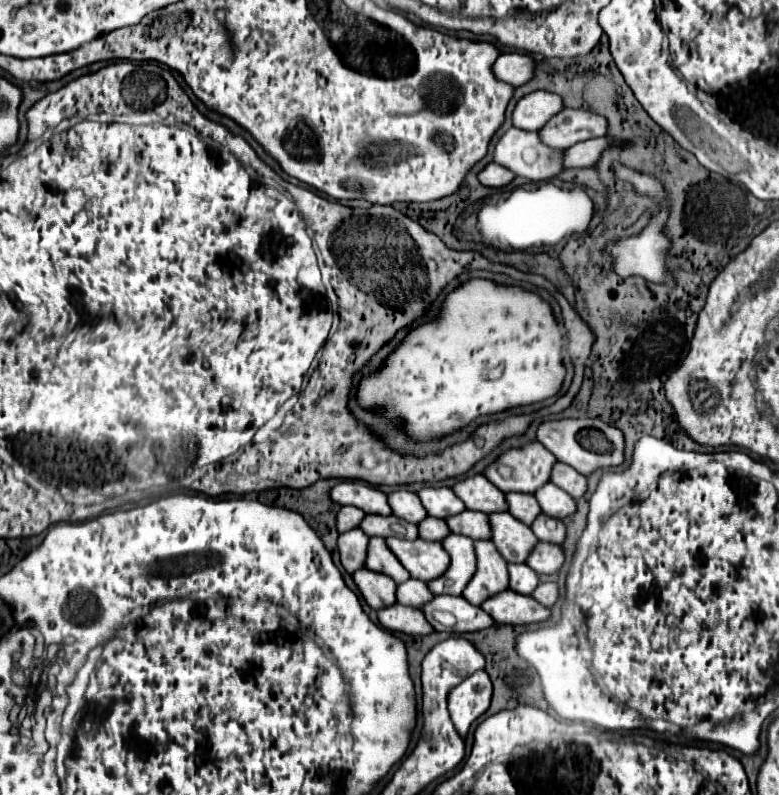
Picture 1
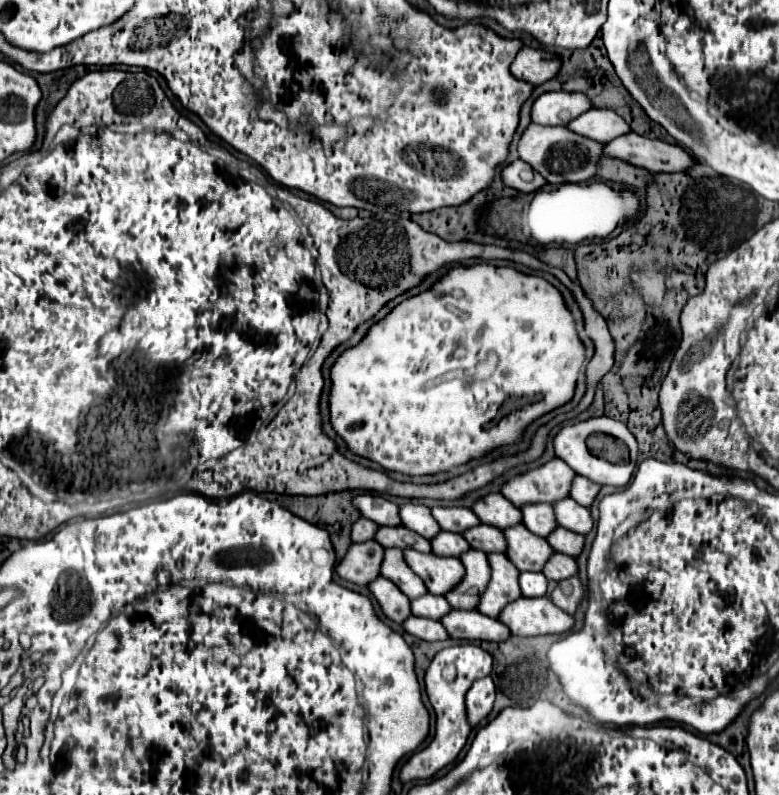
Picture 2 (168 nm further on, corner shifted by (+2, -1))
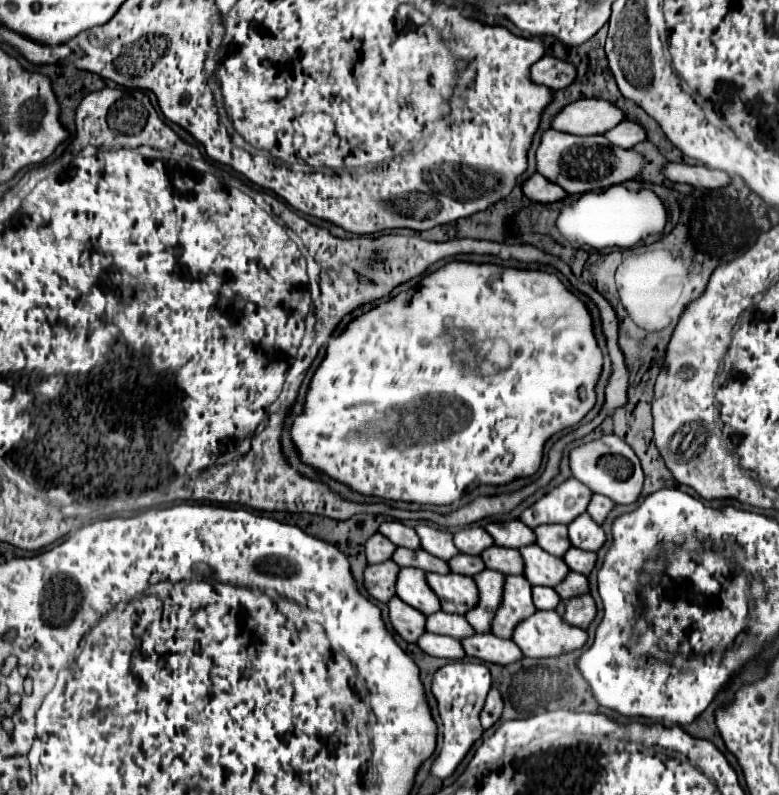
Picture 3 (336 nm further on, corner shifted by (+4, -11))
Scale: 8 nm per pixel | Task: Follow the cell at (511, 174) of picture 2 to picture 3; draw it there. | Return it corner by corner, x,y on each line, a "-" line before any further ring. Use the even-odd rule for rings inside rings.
533,174
525,184
523,184
523,194
533,200
533,202
543,202
543,204
551,204
551,202
559,202
567,196
567,192
555,184
545,180
541,174

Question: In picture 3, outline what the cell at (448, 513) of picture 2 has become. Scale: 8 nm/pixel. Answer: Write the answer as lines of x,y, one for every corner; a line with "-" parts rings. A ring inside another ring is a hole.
463,528
455,534
455,546
463,552
463,554
471,554
471,556
479,556
483,550
487,550
489,546
493,546
493,538
485,532
485,528

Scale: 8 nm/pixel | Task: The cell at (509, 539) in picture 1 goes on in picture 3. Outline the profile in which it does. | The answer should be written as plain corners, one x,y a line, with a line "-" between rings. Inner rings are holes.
537,544
523,546
523,548
519,548
519,552
525,560
525,578
533,586
555,588
569,574
569,566
565,566
565,562
561,558
551,556

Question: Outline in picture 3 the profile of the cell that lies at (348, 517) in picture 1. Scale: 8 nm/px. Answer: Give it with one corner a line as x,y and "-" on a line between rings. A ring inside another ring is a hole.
373,534
367,544
365,544
365,554
367,554
367,562
369,564
381,564
385,560
391,560
393,552
395,552
395,544
391,540
387,540
383,534

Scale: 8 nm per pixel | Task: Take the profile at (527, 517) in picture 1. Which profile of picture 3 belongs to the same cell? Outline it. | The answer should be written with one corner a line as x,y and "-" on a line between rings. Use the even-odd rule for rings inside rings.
547,524
547,526
539,526
535,528
535,534
537,534
537,544
553,554
553,556
563,556
569,548
571,548
571,542
569,542
569,534
567,534
567,528
563,524

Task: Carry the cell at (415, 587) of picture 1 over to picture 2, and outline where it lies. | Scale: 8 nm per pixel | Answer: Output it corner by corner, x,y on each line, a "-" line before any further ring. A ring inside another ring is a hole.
429,592
411,600
411,612
415,616
439,620
447,610
451,610
447,600
443,596
435,596
435,594
429,594

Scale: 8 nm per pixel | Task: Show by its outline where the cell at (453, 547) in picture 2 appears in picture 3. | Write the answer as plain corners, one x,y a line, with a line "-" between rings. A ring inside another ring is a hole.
459,554
453,560
449,560
449,566
453,572
463,576
475,576
485,570
485,564
479,556
465,556
465,554

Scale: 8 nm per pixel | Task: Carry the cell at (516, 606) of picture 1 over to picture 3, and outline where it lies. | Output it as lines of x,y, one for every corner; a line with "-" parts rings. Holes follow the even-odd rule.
555,610
535,612
513,634
513,642
529,658
553,658
579,650
587,638
587,630
567,624

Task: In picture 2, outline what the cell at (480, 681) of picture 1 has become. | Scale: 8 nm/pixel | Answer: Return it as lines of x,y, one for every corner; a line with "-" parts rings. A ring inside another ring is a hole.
491,676
475,680
465,696
467,720
471,726
477,726
491,712
493,700
495,700
495,684

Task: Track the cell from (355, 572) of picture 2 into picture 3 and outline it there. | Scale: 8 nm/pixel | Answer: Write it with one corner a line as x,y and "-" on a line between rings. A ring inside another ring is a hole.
387,560
385,564
367,566
365,568
365,588
375,600
389,602
395,596
397,576
399,576
399,566
393,560

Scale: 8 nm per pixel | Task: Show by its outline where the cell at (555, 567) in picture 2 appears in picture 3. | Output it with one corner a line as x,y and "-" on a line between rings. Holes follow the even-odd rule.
569,572
569,576
555,590
563,600
571,600
575,596
587,594
589,592
589,582
587,582
587,576
579,574
579,572

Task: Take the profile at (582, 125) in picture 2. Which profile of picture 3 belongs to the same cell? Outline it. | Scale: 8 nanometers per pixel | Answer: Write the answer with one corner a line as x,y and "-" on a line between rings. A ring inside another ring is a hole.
625,120
617,128
605,132
605,136
609,140
613,140
613,144
619,144
623,148
633,148
635,144
639,144
647,138
647,130
641,128
641,124
637,124
637,122

